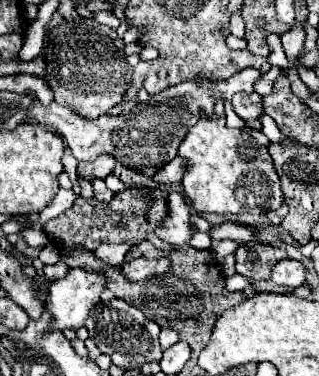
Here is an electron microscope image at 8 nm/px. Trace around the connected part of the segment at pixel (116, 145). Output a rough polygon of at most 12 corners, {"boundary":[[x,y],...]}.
{"boundary":[[259,69],[183,81],[123,115],[85,119],[39,99],[27,117],[77,161],[107,153],[153,177],[217,99],[253,91]]}

